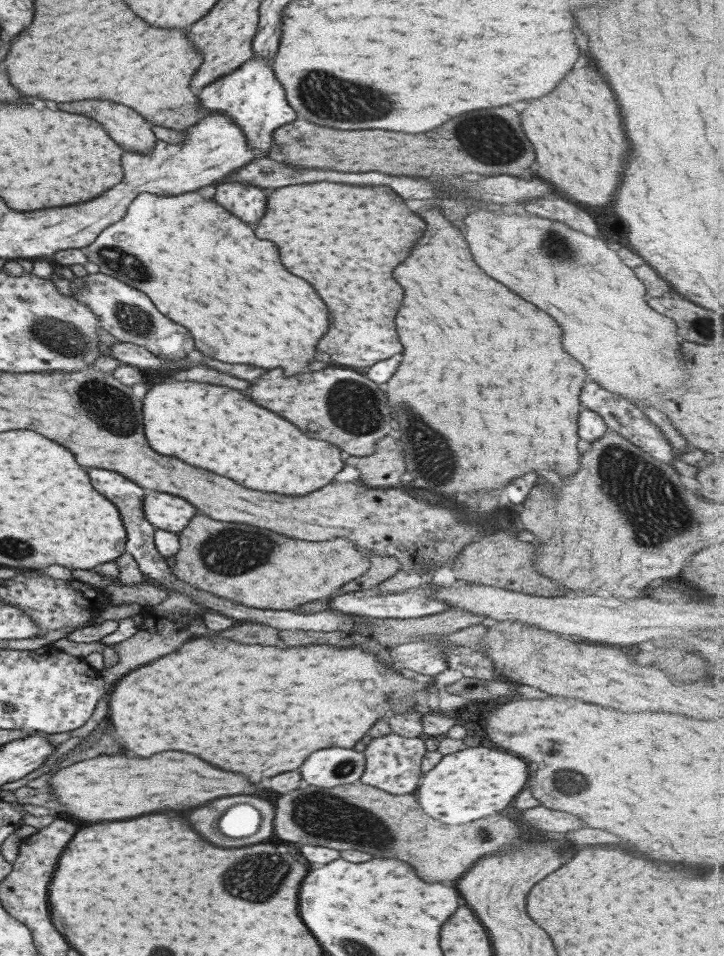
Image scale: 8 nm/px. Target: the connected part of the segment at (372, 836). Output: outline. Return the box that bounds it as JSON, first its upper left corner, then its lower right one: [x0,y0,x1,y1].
[273,780,521,882]

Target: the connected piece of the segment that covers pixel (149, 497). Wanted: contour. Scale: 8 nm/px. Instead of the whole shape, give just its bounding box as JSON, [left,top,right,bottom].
[142,492,198,533]

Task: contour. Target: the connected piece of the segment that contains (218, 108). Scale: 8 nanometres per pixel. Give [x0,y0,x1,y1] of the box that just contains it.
[196,58,295,152]

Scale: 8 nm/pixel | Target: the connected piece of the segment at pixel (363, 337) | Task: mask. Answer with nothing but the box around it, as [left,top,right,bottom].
[255,182,425,368]

